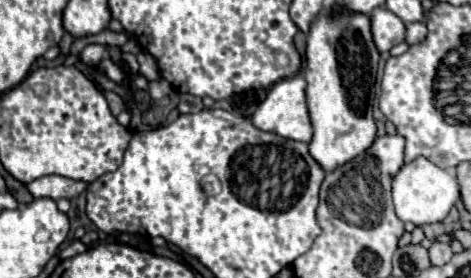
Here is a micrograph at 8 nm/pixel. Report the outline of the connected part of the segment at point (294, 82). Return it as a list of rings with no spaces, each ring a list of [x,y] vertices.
[[[296,74],[292,78],[284,78],[280,82],[276,82],[272,86],[272,90],[268,92],[266,100],[260,104],[260,108],[252,114],[254,126],[260,130],[266,130],[266,132],[274,132],[282,138],[310,142],[312,140],[312,124],[310,124],[310,116],[308,116],[308,108],[306,108],[304,88],[306,88],[306,80],[302,74]]]

